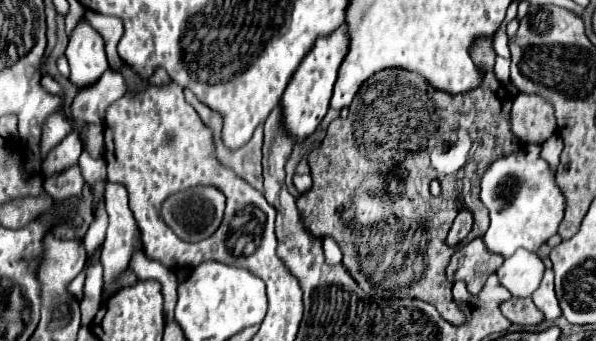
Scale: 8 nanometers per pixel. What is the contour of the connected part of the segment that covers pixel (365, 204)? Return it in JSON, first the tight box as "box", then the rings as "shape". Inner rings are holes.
{"box":[298,35,522,325],"shape":[[[494,35],[480,37],[482,39],[482,57],[484,57],[484,83],[468,93],[450,95],[446,91],[434,89],[426,79],[418,73],[410,73],[406,69],[382,69],[374,73],[368,81],[362,83],[362,89],[354,95],[350,105],[350,113],[346,119],[334,119],[328,125],[326,139],[322,141],[320,149],[314,149],[308,155],[308,165],[312,171],[314,185],[310,191],[298,197],[298,211],[306,225],[306,229],[316,235],[332,235],[342,253],[344,253],[344,267],[354,277],[354,281],[372,297],[384,295],[384,299],[420,299],[438,309],[438,313],[452,325],[464,325],[466,315],[458,309],[456,301],[452,299],[452,281],[446,277],[446,267],[450,257],[454,255],[456,247],[446,245],[446,235],[452,227],[454,217],[462,205],[474,205],[474,229],[466,237],[472,241],[482,237],[488,229],[488,213],[482,201],[478,199],[480,191],[480,177],[490,161],[504,157],[512,151],[518,151],[522,143],[510,131],[510,93],[494,75],[494,61],[496,53],[492,47]],[[452,125],[462,125],[470,131],[474,141],[474,169],[472,175],[458,175],[450,177],[446,185],[442,185],[442,195],[430,195],[430,177],[434,177],[434,169],[430,169],[430,149],[434,147],[438,133],[446,129],[454,129]]]}

